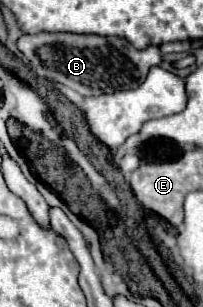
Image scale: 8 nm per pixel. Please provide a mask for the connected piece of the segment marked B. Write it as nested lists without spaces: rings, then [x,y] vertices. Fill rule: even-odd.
[[[37,33],[37,35],[21,35],[17,39],[17,49],[21,53],[23,63],[27,63],[39,77],[61,83],[83,97],[115,93],[123,89],[135,89],[147,77],[149,69],[163,63],[159,47],[147,47],[145,51],[137,51],[131,43],[119,37],[99,37],[99,35],[75,35],[75,33]]]

